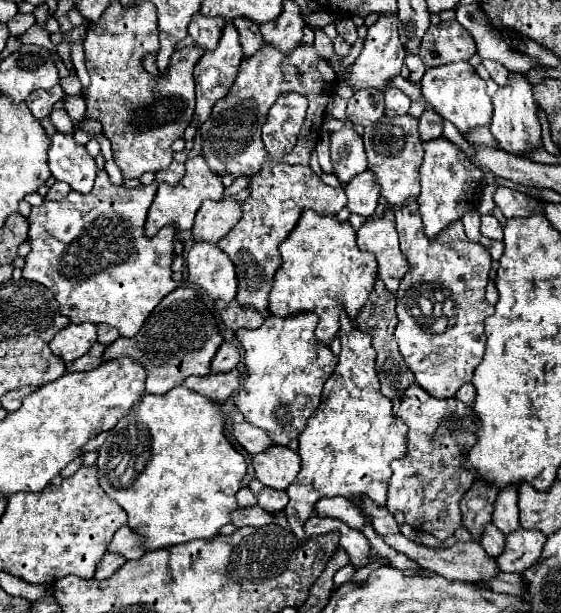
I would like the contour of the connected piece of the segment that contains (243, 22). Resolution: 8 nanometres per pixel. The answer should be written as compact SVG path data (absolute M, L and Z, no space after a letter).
M238 17L238 19L234 19L234 27L240 33L240 45L244 49L244 55L246 57L254 55L262 47L262 41L264 41L258 25L246 17Z

